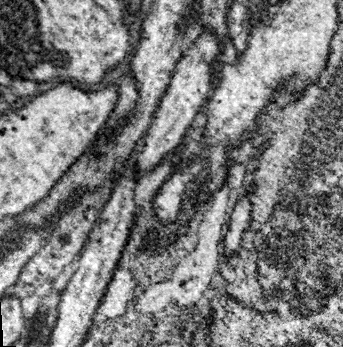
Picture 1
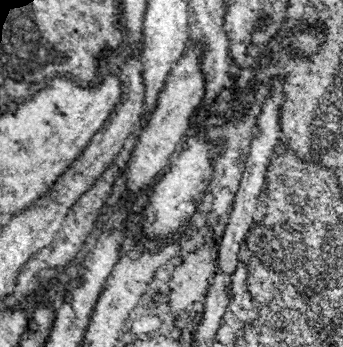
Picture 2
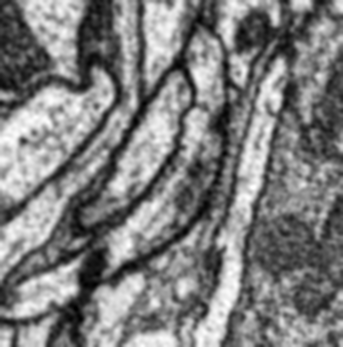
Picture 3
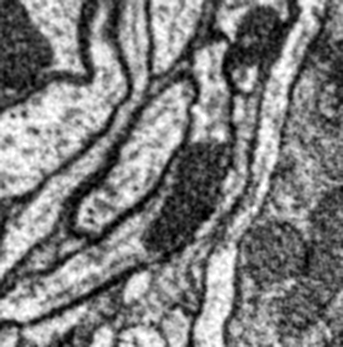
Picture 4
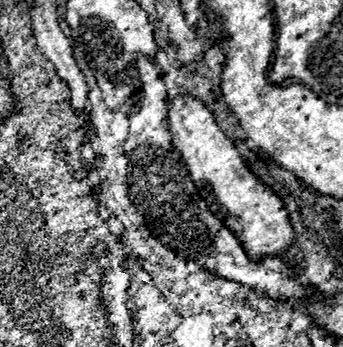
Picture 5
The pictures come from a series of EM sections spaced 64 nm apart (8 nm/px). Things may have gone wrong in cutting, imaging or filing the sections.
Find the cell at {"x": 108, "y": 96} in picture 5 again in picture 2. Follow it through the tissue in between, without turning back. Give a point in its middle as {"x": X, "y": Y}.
{"x": 256, "y": 10}

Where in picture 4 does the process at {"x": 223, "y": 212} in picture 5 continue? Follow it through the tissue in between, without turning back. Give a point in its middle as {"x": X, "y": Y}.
{"x": 158, "y": 133}

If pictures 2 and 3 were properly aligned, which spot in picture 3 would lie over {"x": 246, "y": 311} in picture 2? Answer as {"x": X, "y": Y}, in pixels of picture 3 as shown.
{"x": 253, "y": 306}

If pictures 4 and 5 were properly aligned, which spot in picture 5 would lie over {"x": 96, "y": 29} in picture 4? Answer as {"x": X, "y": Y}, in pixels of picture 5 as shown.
{"x": 259, "y": 34}

